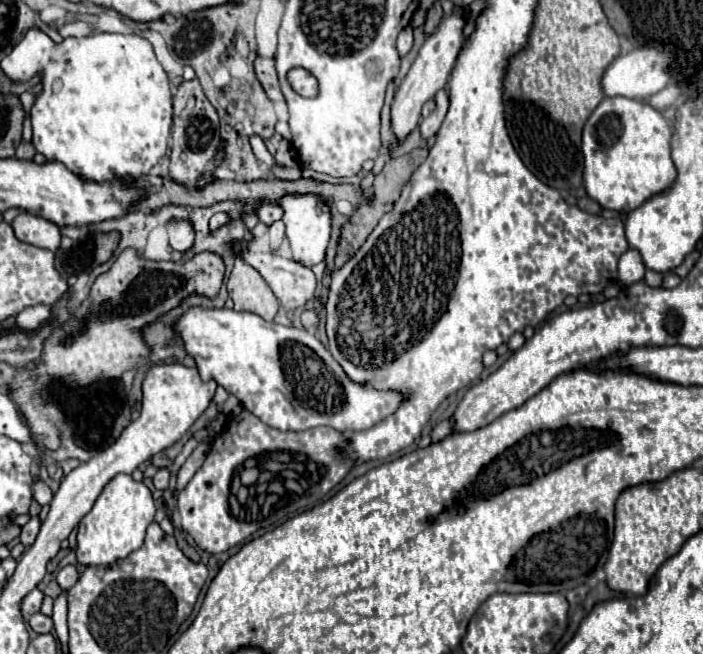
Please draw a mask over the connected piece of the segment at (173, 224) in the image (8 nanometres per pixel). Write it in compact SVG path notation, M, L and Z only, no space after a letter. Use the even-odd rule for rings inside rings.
M171 219L167 223L167 233L175 251L187 251L195 241L195 231L187 219Z

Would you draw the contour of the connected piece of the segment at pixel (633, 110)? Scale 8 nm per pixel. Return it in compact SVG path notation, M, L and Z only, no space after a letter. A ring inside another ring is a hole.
M605 97L583 129L583 181L587 195L603 209L621 213L637 209L651 195L671 187L677 177L669 143L671 127L657 109L637 99Z

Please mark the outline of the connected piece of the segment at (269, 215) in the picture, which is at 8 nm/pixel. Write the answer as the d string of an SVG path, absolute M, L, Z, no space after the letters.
M261 203L261 205L257 207L257 217L259 217L263 223L271 225L273 221L277 221L277 219L283 217L283 211L281 211L281 207L275 205L275 203Z

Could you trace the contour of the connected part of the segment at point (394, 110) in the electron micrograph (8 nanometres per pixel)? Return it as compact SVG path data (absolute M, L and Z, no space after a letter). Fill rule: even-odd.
M455 5L453 13L445 15L441 19L439 27L421 45L421 49L417 53L417 59L413 61L407 77L403 79L401 87L397 89L393 105L391 105L391 129L393 129L393 133L395 133L395 137L399 141L403 141L417 127L423 103L429 101L429 99L433 99L435 93L447 85L449 73L451 73L453 63L457 59L457 53L463 47L463 25L465 23L467 23L465 21L465 9L459 7L459 5Z

